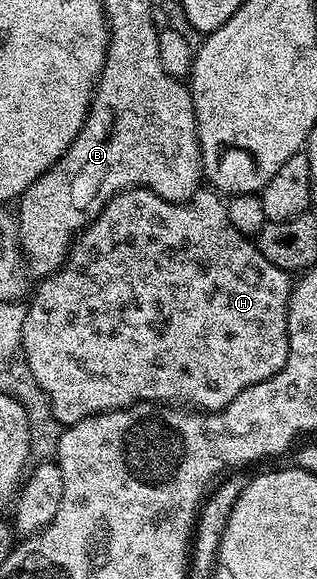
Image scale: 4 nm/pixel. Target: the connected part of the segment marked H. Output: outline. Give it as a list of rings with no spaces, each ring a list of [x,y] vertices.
[[[128,188],[124,192],[120,192],[104,209],[100,211],[96,217],[88,223],[88,227],[79,233],[73,239],[66,255],[63,257],[60,269],[53,276],[48,276],[36,288],[36,293],[32,296],[28,308],[24,312],[24,321],[22,322],[22,338],[20,339],[20,352],[22,358],[30,366],[30,374],[34,374],[34,378],[38,381],[38,386],[42,386],[42,390],[46,390],[46,394],[50,398],[50,406],[54,410],[54,418],[58,418],[61,426],[77,424],[91,416],[97,416],[99,412],[113,412],[115,408],[128,408],[132,404],[142,404],[145,402],[175,402],[180,406],[187,406],[192,410],[201,412],[223,412],[226,406],[230,406],[230,402],[234,402],[234,398],[238,398],[238,394],[242,394],[242,390],[246,390],[251,384],[257,384],[263,380],[268,380],[274,374],[278,374],[278,370],[282,370],[282,366],[288,360],[288,299],[292,293],[293,277],[287,272],[283,272],[278,266],[274,266],[274,262],[266,262],[266,258],[262,258],[262,254],[256,249],[255,243],[249,237],[243,236],[238,230],[234,230],[233,224],[230,222],[230,214],[228,213],[227,203],[222,199],[221,193],[215,190],[198,190],[192,199],[182,203],[175,204],[166,198],[162,198],[158,194],[154,194],[148,188]]]

